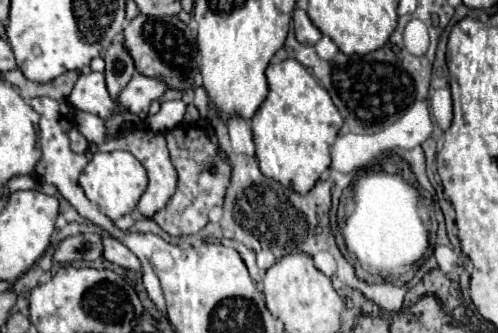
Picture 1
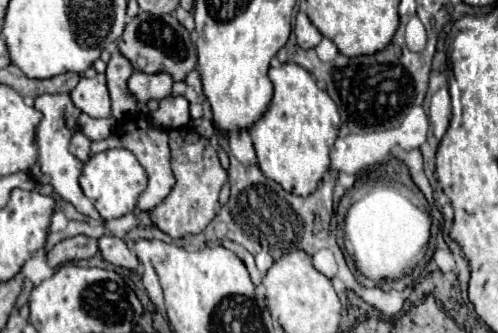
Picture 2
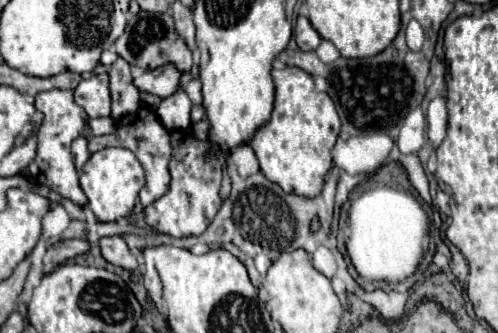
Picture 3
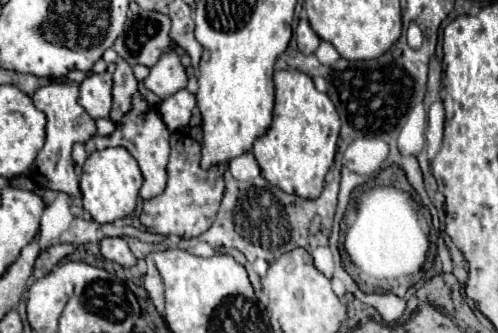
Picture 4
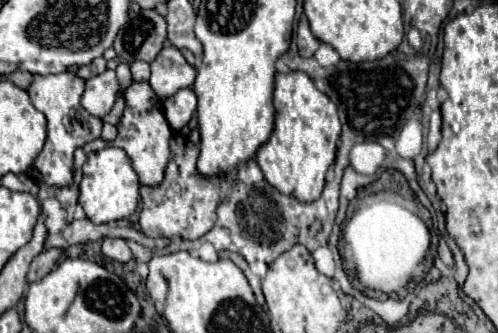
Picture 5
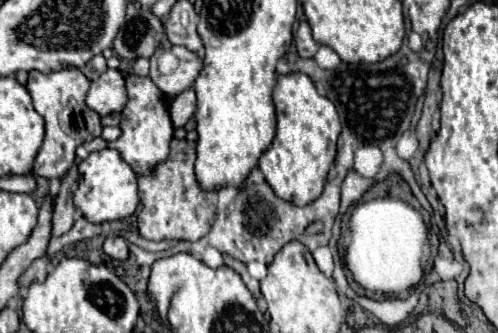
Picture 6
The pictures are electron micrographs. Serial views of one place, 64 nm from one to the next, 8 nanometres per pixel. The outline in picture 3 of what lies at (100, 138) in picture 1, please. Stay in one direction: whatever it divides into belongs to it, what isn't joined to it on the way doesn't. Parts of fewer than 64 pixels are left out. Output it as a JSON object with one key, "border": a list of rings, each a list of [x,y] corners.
{"border":[[[96,118],[96,120],[88,120],[90,130],[94,136],[104,136],[104,134],[112,134],[114,132],[114,120],[112,118]]]}

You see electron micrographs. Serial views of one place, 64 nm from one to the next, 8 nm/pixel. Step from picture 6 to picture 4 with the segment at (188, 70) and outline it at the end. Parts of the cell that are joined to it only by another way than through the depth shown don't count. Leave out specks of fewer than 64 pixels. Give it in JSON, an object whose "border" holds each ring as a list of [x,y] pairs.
{"border":[[[164,52],[160,60],[150,68],[150,76],[144,80],[144,86],[152,90],[162,100],[186,88],[188,74],[176,52]]]}

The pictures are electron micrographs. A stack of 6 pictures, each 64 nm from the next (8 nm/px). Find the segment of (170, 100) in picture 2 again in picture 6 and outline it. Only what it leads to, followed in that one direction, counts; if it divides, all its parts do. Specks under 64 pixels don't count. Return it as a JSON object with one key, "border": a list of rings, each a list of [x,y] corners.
{"border":[[[192,88],[184,90],[176,98],[172,98],[172,102],[170,102],[170,114],[172,114],[174,126],[176,128],[184,126],[192,118],[194,108],[196,108],[196,94],[194,94]]]}

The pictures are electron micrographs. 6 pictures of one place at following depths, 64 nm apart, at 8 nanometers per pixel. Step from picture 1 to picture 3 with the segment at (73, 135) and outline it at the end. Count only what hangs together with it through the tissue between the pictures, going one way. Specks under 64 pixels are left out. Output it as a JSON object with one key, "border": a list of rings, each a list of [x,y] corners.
{"border":[[[76,138],[76,140],[72,142],[72,156],[74,156],[74,162],[76,162],[78,172],[80,172],[80,168],[84,166],[84,162],[88,160],[88,156],[90,156],[86,144],[88,144],[86,138]]]}

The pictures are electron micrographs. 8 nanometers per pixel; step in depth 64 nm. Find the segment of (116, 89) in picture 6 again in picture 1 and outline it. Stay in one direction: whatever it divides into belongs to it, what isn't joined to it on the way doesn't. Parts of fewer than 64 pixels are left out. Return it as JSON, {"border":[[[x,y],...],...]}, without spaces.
{"border":[[[100,72],[80,74],[68,100],[74,108],[90,112],[100,118],[110,118],[114,114],[114,102],[106,90],[104,74]]]}

